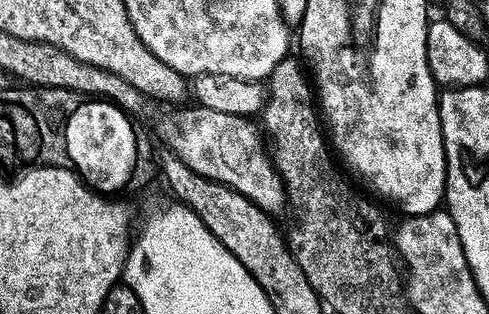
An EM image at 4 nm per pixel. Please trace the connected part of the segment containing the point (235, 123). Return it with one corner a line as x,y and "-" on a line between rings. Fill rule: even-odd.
199,105
193,106
193,111
184,111
188,109
180,109
177,115
168,115
164,120
160,123
160,139
162,142
168,146
167,150
171,152
171,154
175,155
177,158
181,159
190,169
194,171
194,173
198,173
202,177
206,177
210,181
214,181
215,183
221,183
224,187
229,187
232,191
237,191
239,195
245,195
254,204
255,207
260,208
261,211
264,212
265,215
272,217
275,216
275,211
280,211
285,206
286,208
289,206
290,200
288,197
287,190
284,185
283,179
280,177
280,173
277,167
277,164
274,162
273,156
270,154
269,148
268,151
264,148
264,141
266,135
263,130
259,126
255,127
253,120
251,118
245,117
243,115
231,115
230,113
218,113
214,109
206,109
205,107
201,107

